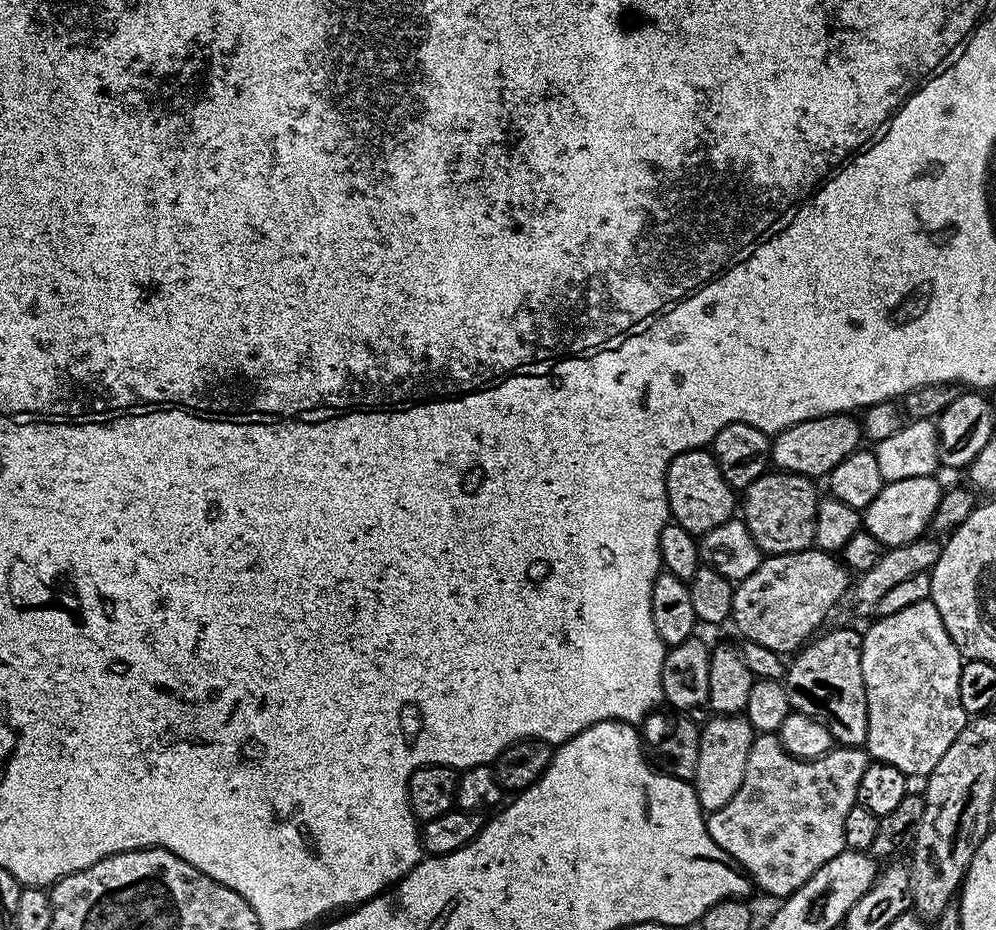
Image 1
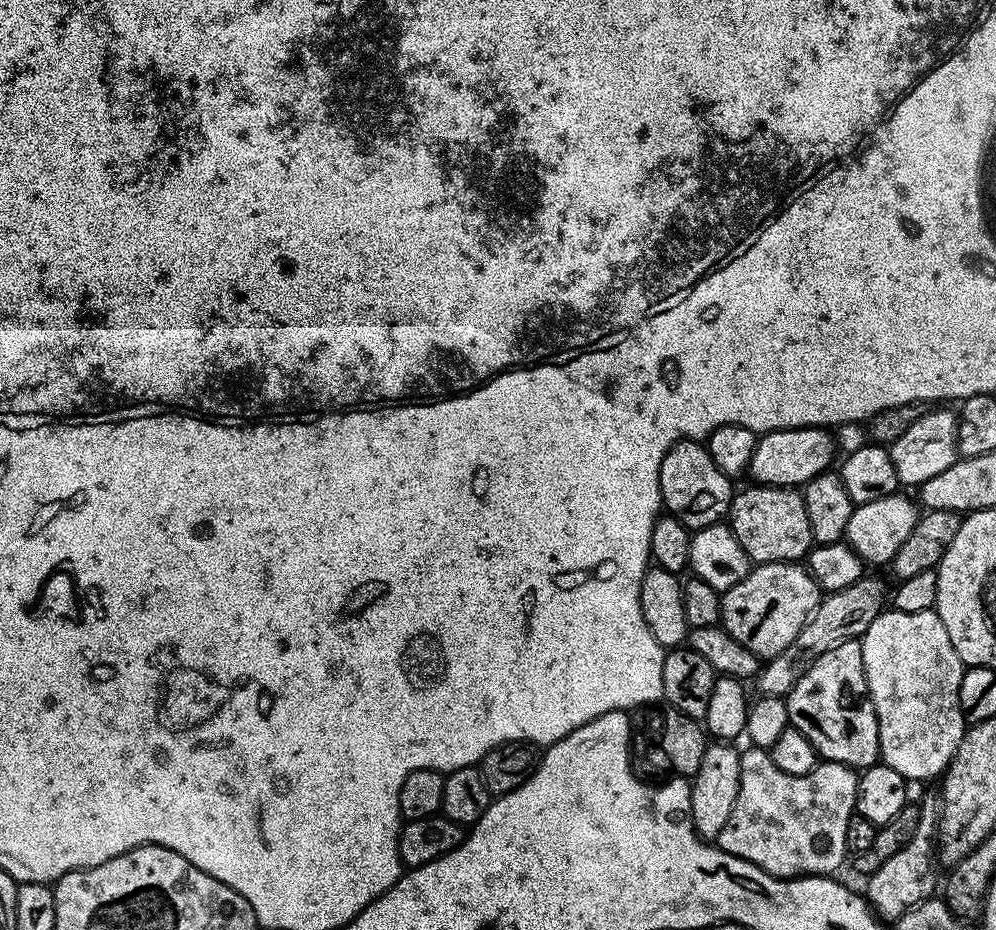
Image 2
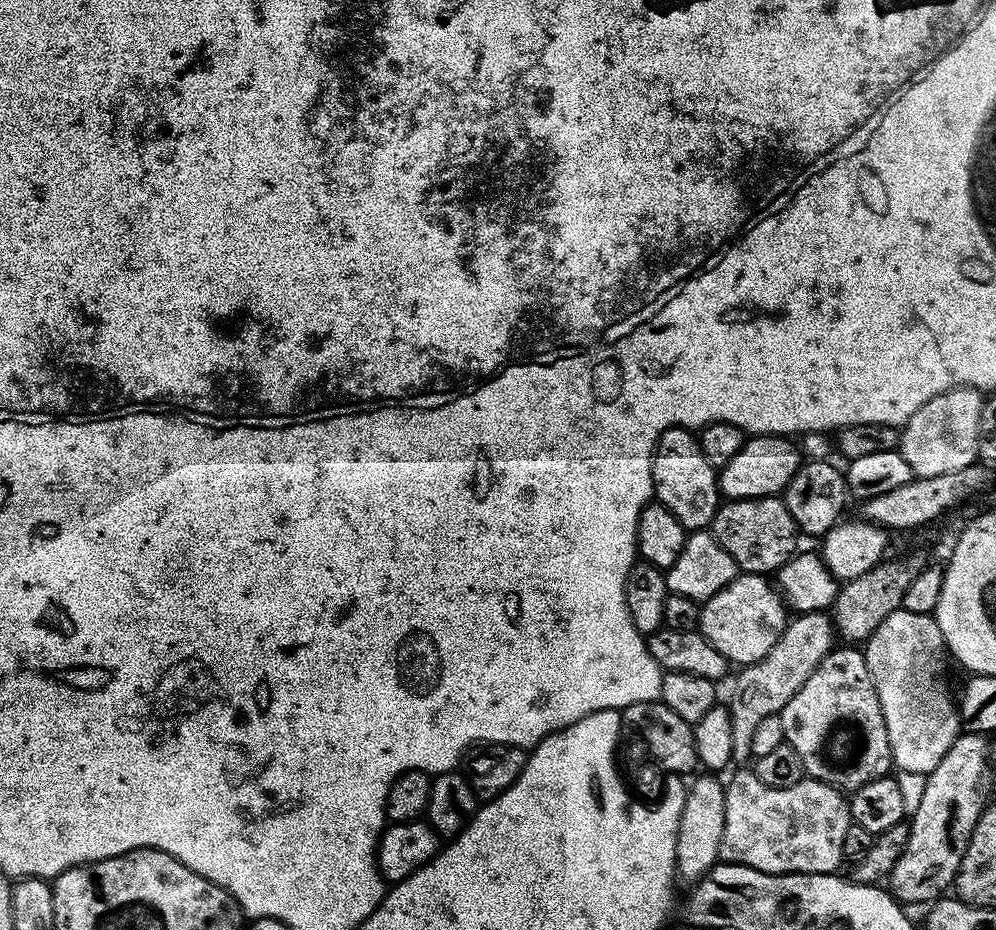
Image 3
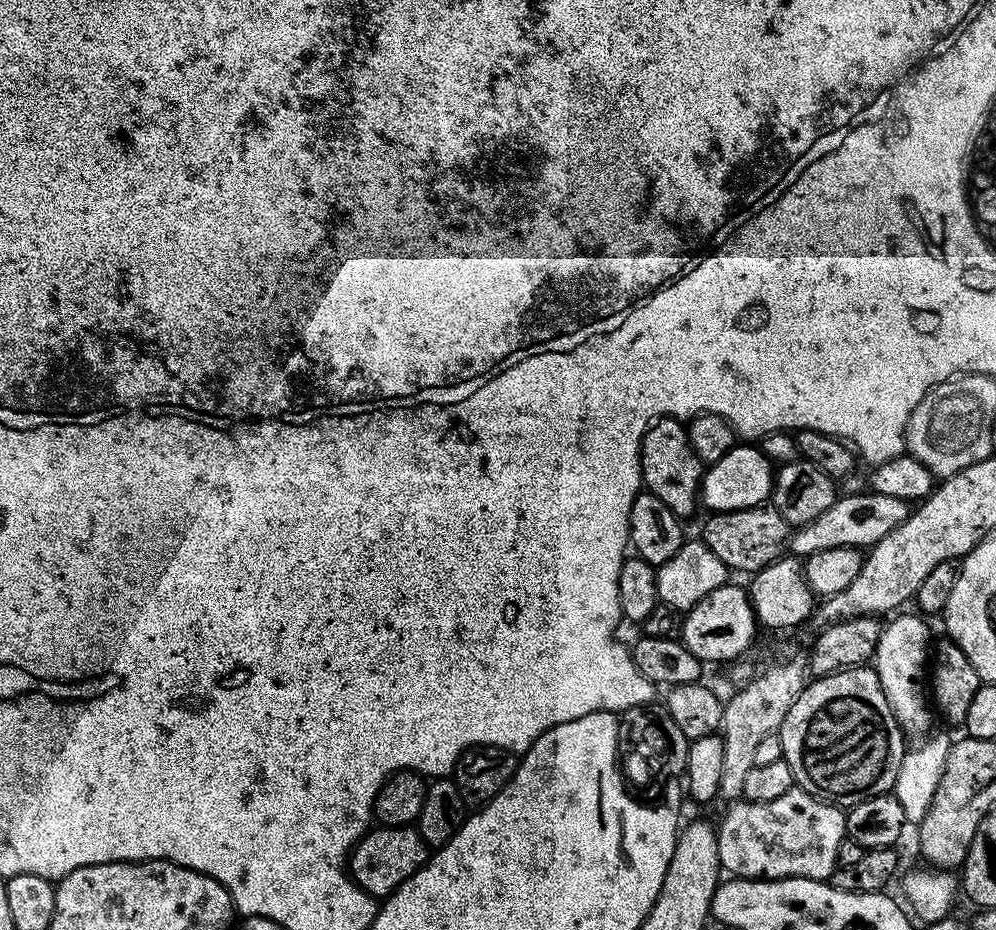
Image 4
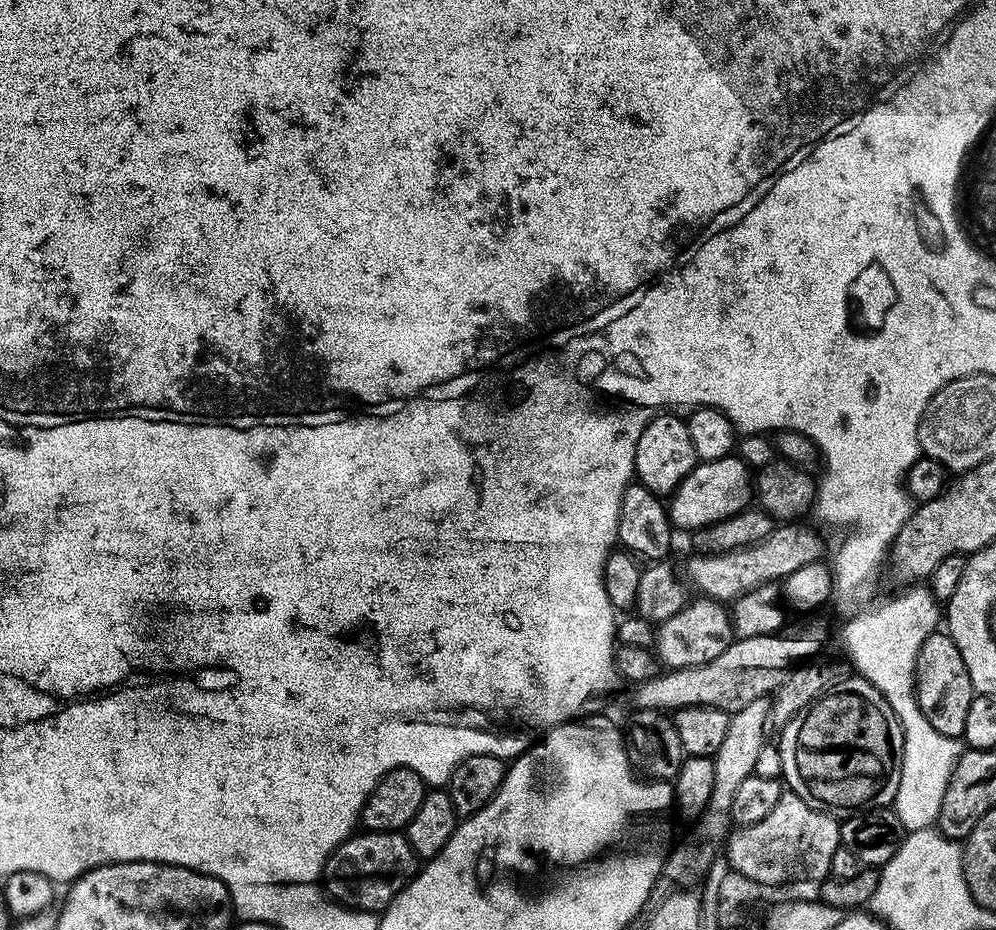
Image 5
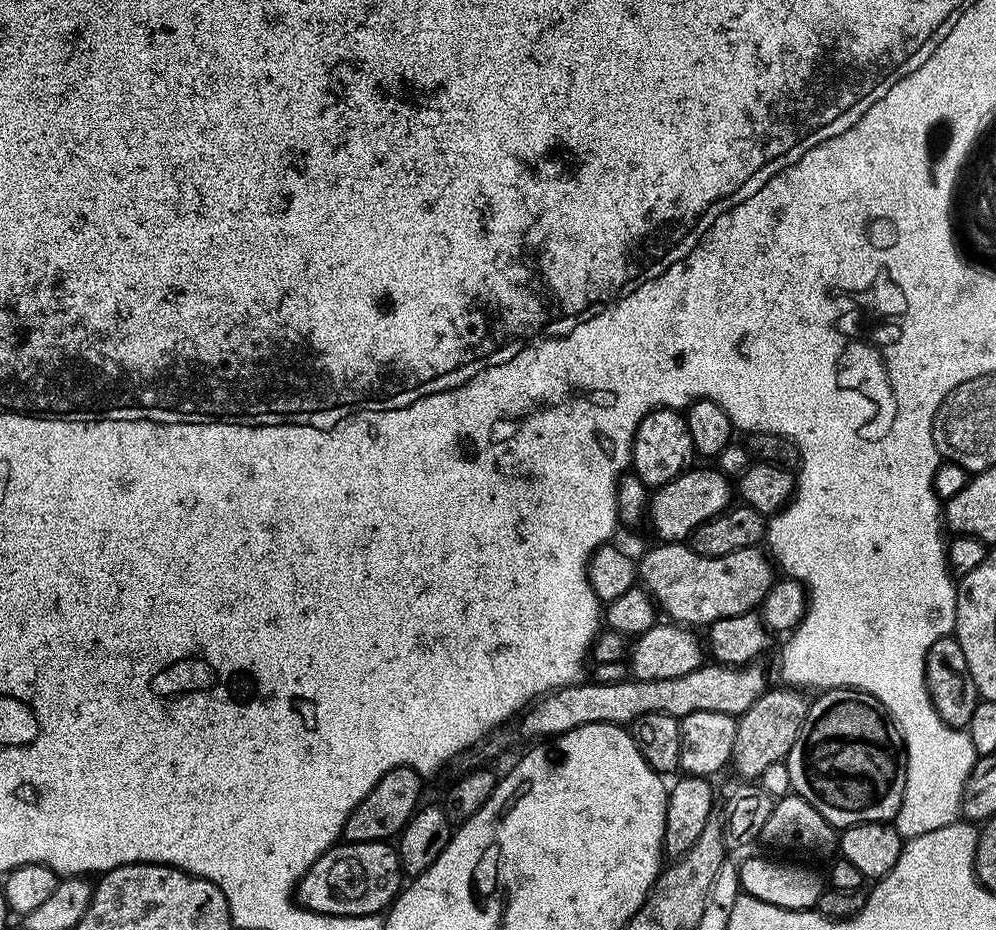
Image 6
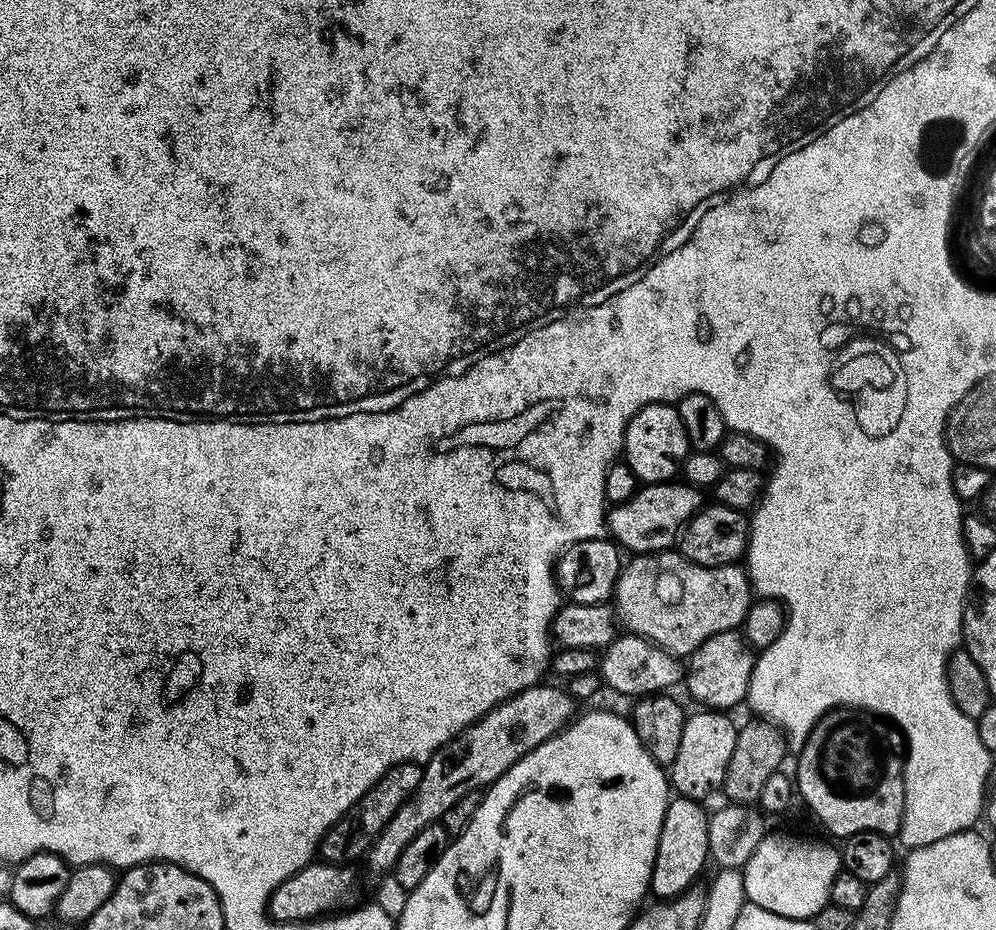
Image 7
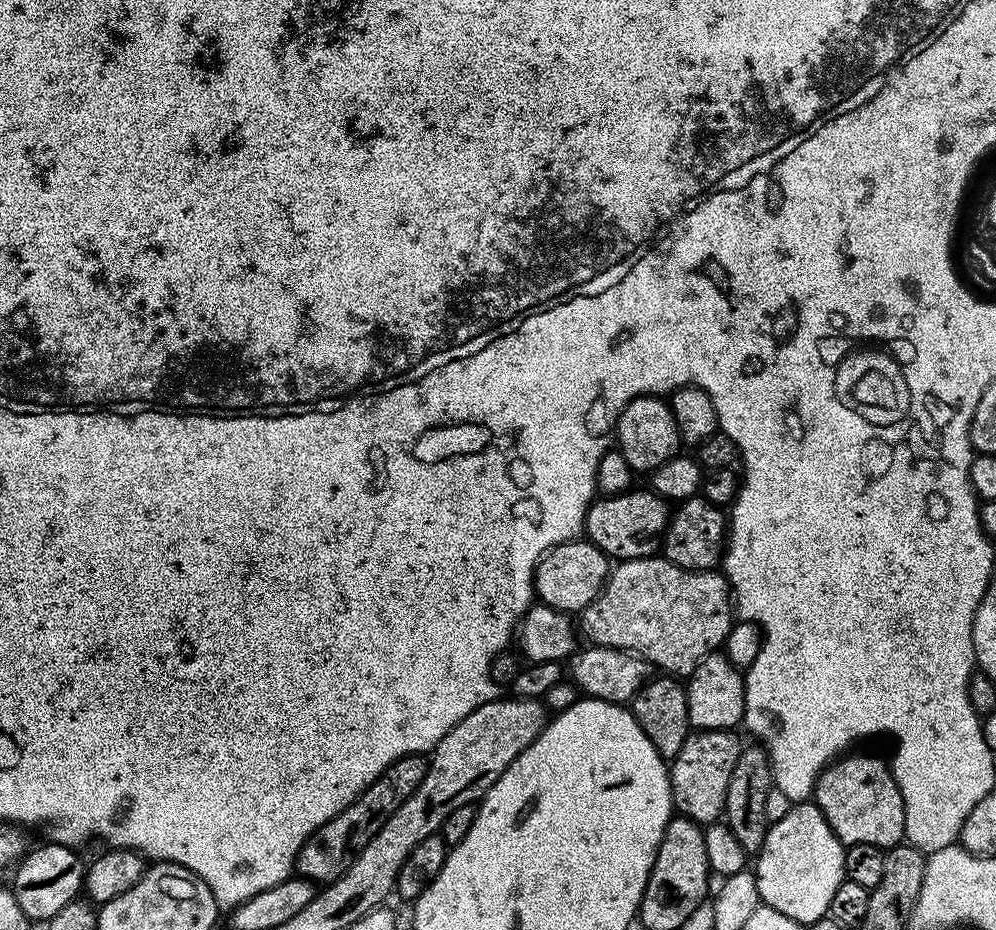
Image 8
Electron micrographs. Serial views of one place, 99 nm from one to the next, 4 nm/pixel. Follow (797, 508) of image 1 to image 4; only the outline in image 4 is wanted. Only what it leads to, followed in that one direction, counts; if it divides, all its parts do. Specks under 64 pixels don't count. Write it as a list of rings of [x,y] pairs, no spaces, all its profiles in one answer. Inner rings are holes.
[[[767,503],[756,508],[734,510],[733,512],[714,512],[707,517],[702,539],[714,555],[722,558],[722,562],[733,573],[751,574],[762,570],[770,562],[779,560],[785,555],[786,545],[790,540],[790,525],[778,510]]]

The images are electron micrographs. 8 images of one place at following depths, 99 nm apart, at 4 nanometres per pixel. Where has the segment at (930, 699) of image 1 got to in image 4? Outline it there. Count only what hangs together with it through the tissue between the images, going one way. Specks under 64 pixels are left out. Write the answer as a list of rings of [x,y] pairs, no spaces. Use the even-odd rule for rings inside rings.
[[[919,615],[899,616],[892,618],[897,620],[883,625],[876,643],[874,667],[878,674],[878,682],[886,694],[886,702],[890,702],[894,718],[900,724],[900,729],[912,737],[926,731],[932,724],[933,709],[926,695],[926,669],[930,664],[930,644],[928,648],[928,628]]]

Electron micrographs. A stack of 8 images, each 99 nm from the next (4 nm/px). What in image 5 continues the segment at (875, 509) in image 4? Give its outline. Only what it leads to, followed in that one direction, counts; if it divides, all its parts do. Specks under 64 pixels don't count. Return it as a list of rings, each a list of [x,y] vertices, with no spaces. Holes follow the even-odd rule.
[[[784,522],[773,527],[772,532],[762,542],[749,548],[739,548],[733,552],[715,554],[692,554],[688,560],[686,580],[693,589],[697,588],[701,597],[721,602],[734,602],[763,584],[783,581],[784,577],[794,574],[801,566],[817,563],[820,556],[820,536],[804,522]]]

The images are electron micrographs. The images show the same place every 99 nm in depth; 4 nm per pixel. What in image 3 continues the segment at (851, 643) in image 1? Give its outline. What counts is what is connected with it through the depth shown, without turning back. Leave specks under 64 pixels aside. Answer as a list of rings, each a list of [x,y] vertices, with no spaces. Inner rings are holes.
[[[833,647],[814,674],[806,678],[802,690],[786,702],[779,717],[785,741],[802,758],[805,773],[813,780],[855,790],[893,771],[886,718],[882,718],[882,706],[859,647]]]

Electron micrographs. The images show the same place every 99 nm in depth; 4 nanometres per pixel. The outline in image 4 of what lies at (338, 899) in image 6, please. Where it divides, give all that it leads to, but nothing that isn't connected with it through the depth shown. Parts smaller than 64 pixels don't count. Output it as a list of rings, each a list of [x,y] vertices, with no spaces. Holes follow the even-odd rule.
[[[376,826],[365,832],[364,837],[356,843],[346,867],[363,892],[368,892],[377,898],[387,898],[399,884],[406,882],[406,878],[413,876],[428,861],[429,855],[429,845],[424,843],[415,827]]]

